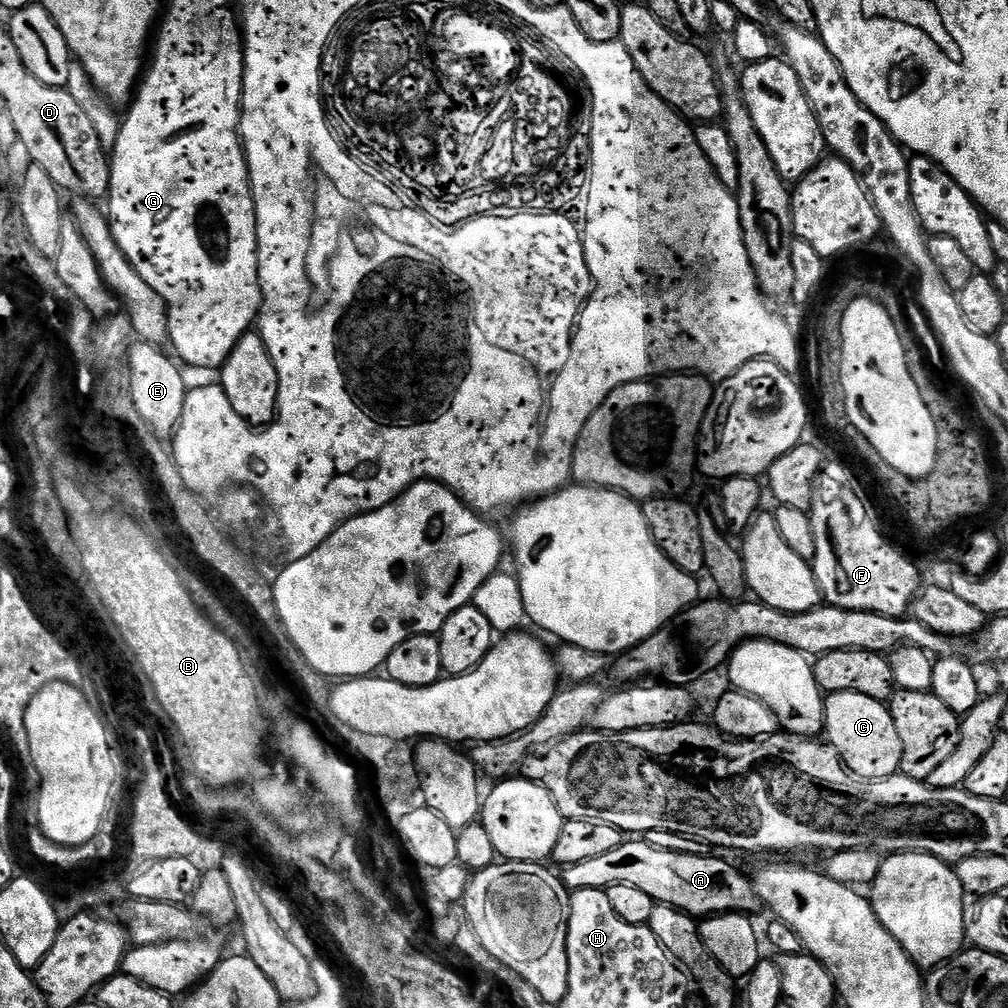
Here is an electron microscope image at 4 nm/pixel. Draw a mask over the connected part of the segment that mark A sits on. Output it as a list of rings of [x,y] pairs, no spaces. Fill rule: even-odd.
[[[628,838],[614,850],[607,851],[596,858],[578,862],[565,867],[562,872],[565,888],[572,892],[578,890],[607,890],[610,886],[635,886],[650,894],[650,898],[656,904],[665,904],[671,908],[677,908],[679,912],[686,912],[697,918],[719,916],[721,914],[752,914],[756,907],[761,907],[762,901],[756,893],[755,883],[748,880],[732,864],[719,860],[714,854],[696,856],[694,853],[672,852],[670,849],[660,849],[656,845],[650,845],[643,838]]]

